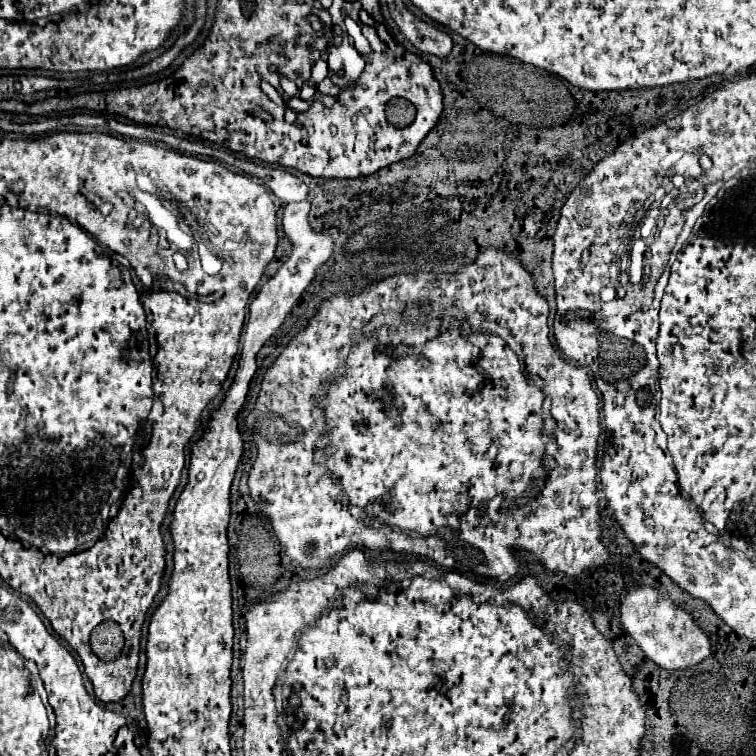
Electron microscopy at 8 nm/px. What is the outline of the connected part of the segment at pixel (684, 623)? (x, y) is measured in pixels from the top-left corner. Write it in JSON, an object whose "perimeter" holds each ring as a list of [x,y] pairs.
{"perimeter":[[[632,587],[622,597],[620,617],[624,629],[636,639],[650,661],[664,669],[686,669],[710,655],[708,635],[694,623],[692,615],[676,607],[664,593],[652,587]]]}

